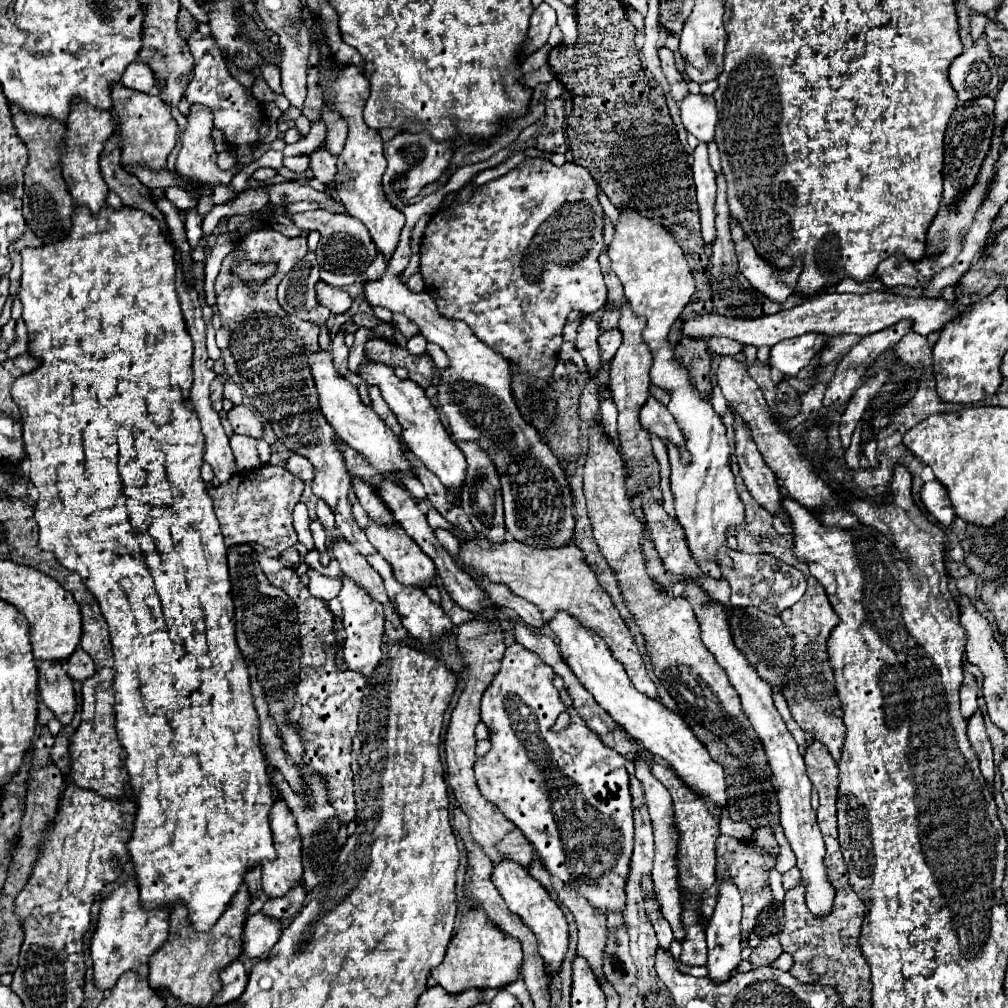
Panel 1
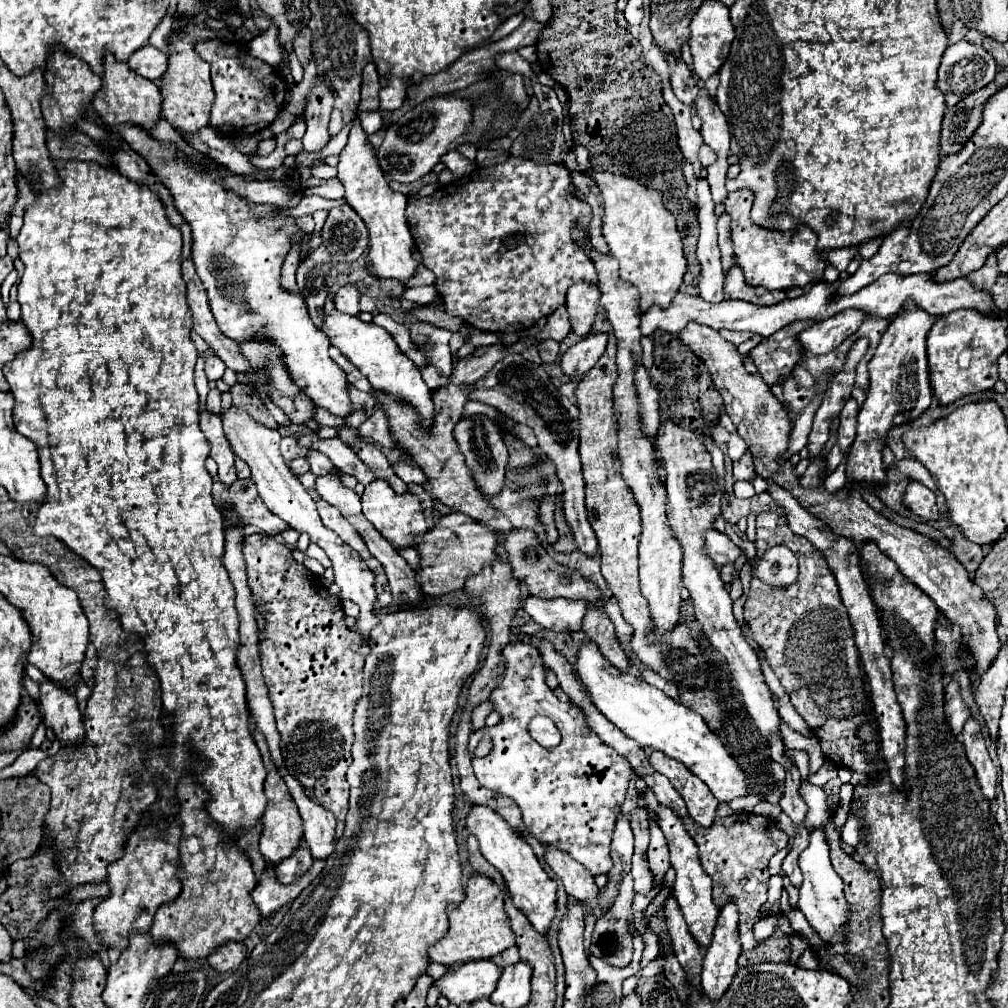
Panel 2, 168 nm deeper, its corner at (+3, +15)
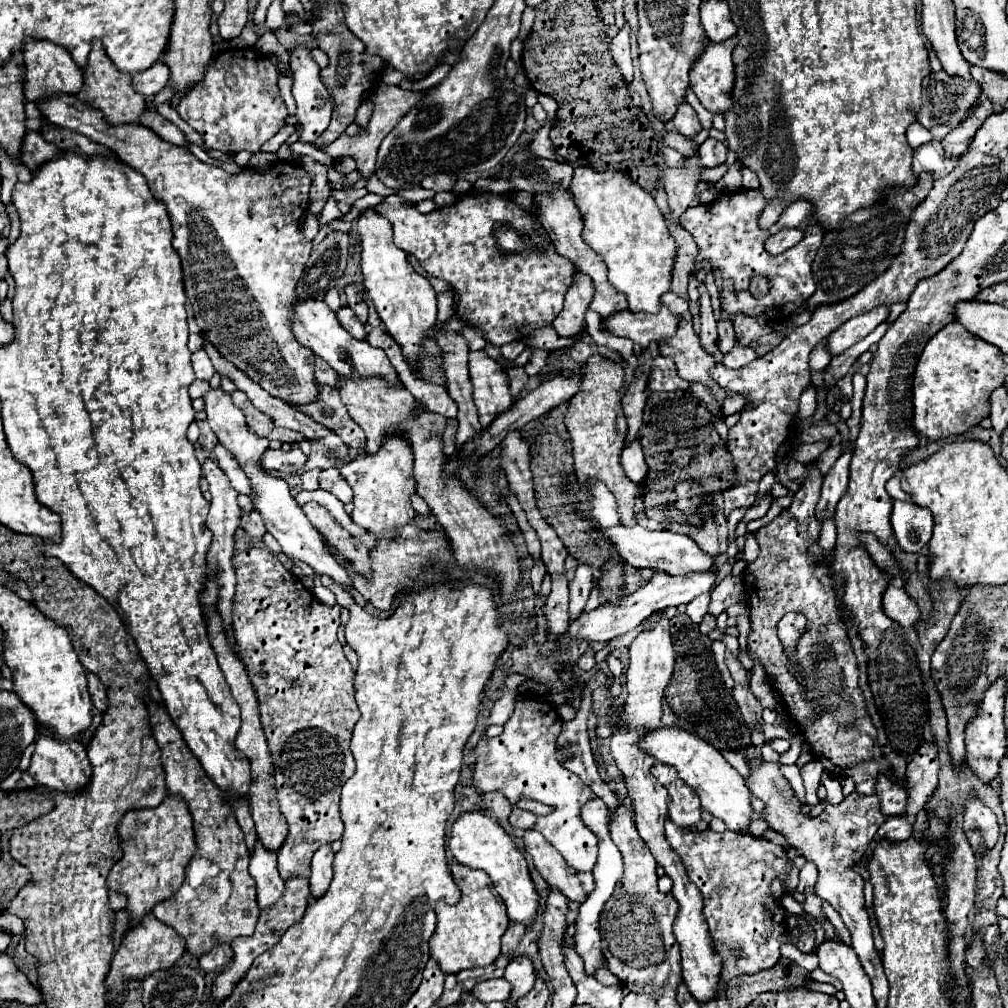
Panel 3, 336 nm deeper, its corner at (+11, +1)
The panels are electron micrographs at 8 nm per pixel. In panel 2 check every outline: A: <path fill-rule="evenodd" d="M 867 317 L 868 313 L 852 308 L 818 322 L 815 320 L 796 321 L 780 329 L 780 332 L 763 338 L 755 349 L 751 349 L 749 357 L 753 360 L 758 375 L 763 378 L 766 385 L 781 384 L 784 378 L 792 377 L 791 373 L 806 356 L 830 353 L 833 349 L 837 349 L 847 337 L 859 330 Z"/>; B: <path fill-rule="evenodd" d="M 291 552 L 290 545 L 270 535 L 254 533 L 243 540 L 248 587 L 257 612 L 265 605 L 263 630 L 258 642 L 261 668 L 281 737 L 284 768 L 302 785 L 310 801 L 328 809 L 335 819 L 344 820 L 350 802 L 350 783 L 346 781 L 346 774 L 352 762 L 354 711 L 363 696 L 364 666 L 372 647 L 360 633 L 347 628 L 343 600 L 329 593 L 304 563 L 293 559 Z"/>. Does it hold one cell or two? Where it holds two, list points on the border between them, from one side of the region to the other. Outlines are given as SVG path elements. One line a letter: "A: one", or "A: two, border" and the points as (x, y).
A: two, border (816, 322), (805, 328), (797, 338), (806, 355)
B: one

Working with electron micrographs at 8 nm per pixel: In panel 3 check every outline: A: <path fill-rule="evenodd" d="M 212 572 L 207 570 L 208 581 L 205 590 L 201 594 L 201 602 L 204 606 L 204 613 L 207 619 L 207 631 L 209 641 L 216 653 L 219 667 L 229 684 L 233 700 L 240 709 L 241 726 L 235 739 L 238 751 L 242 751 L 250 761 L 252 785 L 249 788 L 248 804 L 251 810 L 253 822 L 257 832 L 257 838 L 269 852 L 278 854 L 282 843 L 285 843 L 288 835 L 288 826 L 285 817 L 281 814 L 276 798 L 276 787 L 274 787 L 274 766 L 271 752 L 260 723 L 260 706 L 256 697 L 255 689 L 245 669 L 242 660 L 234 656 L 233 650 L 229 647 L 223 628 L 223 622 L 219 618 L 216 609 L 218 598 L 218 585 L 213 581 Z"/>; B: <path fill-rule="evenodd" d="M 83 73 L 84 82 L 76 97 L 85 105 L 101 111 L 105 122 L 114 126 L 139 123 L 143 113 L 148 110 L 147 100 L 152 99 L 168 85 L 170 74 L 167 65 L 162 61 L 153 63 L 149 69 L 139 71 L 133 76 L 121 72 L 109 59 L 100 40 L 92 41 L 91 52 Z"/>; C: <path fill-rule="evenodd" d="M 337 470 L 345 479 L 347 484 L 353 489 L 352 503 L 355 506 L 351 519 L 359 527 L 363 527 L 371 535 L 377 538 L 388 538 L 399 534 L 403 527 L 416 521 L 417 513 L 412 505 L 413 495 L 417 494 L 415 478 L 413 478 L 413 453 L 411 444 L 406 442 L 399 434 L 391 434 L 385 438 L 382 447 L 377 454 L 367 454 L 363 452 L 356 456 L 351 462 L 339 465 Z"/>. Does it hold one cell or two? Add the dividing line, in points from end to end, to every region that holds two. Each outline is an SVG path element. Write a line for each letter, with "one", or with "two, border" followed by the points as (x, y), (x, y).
A: one
B: two, border (132, 76), (130, 79), (132, 87), (148, 99)
C: one

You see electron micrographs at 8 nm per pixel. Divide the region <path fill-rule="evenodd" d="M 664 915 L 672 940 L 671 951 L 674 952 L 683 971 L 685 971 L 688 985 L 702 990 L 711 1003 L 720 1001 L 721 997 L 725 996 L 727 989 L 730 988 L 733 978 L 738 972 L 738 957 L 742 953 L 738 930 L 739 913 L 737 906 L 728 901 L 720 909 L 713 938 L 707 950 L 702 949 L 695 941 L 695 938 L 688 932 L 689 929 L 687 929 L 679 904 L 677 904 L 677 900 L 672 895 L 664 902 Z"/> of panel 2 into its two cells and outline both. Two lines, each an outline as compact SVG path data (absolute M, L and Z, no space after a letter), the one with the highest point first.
M669 896L664 902L664 915L671 935L671 951L679 960L686 974L686 981L695 989L702 990L702 965L705 950L702 949L688 932L685 918L674 896Z
M728 901L725 906L720 909L720 913L713 932L713 938L709 948L705 950L702 965L702 992L708 997L711 1003L720 1001L721 997L725 996L727 989L730 988L733 978L738 972L738 957L742 953L738 930L739 913L737 906L734 906L731 901Z

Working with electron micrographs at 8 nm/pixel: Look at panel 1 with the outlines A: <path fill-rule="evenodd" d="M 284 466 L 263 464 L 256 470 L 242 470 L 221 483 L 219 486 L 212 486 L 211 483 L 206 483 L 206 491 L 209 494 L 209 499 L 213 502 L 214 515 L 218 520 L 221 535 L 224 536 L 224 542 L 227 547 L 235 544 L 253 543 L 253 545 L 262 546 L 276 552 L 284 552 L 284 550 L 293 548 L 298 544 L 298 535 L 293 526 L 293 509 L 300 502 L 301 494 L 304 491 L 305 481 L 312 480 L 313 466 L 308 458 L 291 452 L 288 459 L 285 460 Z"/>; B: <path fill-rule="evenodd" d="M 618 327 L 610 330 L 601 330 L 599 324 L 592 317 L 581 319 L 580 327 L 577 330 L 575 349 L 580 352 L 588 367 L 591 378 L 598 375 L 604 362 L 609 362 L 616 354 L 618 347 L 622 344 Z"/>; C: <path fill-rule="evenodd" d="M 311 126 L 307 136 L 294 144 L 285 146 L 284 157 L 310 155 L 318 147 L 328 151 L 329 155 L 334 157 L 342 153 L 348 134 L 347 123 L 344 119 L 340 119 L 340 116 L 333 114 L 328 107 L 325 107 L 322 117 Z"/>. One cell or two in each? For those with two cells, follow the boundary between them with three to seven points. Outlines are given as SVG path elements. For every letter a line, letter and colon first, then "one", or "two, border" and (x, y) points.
A: two, border (282, 466), (293, 474), (304, 481)
B: two, border (601, 330), (596, 340), (602, 363)
C: two, border (322, 117), (324, 139), (320, 146)

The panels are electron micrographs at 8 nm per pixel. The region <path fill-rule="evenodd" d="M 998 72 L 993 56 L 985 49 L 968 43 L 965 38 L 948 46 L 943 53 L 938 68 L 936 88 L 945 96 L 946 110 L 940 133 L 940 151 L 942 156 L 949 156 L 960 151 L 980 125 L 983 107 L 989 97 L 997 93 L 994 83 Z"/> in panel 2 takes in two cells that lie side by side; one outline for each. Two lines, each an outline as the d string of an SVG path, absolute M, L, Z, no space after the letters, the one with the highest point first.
M963 38L962 41L958 41L945 49L938 68L936 88L945 96L946 108L951 108L958 105L974 91L978 91L988 83L994 82L997 72L998 66L991 53L977 45L968 43Z
M994 82L965 97L958 105L946 108L940 133L940 151L949 156L960 151L980 125L983 107L989 97L997 93Z

